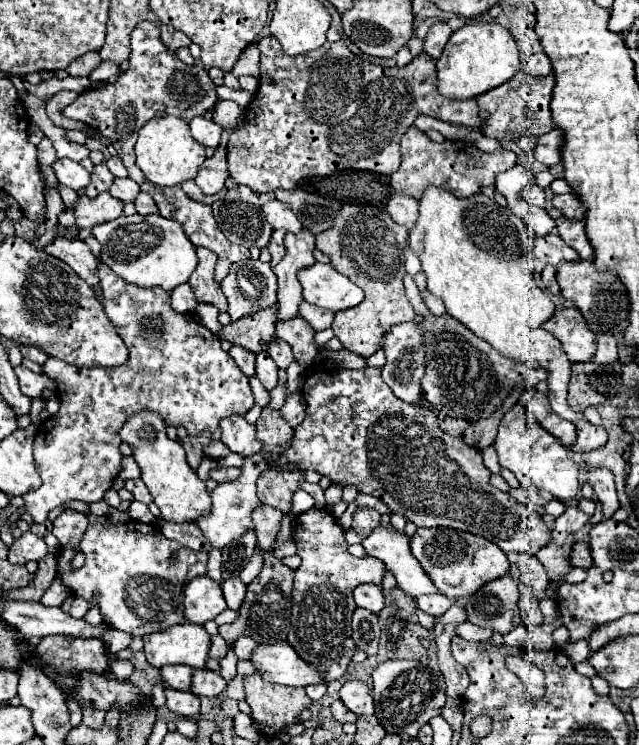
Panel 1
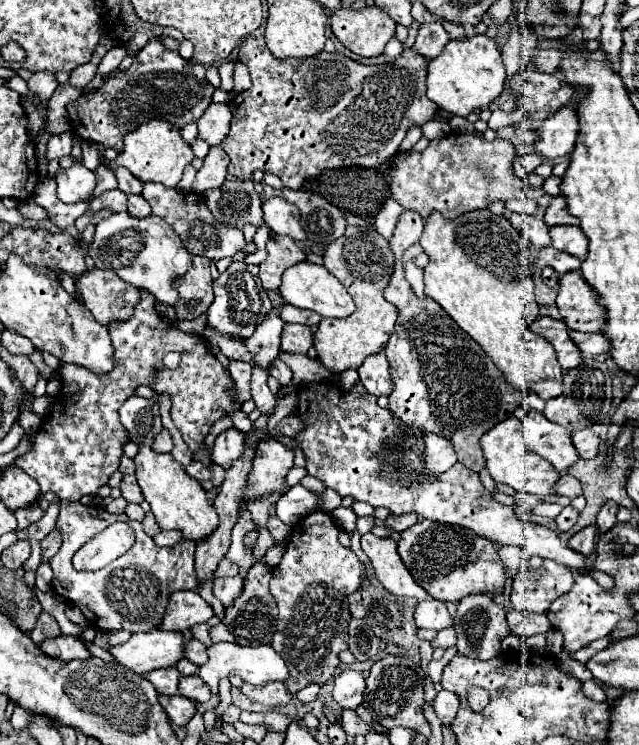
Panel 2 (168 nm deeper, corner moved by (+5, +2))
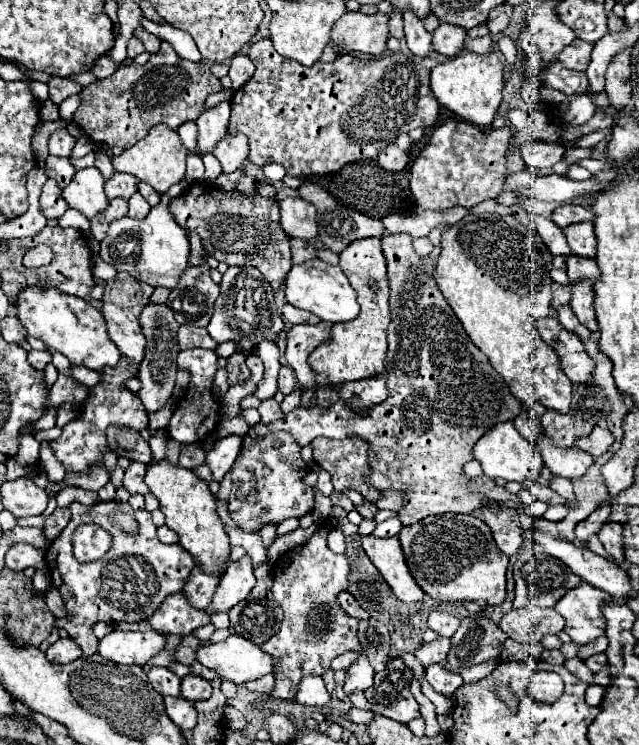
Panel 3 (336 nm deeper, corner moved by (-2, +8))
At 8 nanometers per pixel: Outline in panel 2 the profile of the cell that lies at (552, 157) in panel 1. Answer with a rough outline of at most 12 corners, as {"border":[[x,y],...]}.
{"border":[[573,100],[545,120],[535,152],[547,160],[573,152]]}

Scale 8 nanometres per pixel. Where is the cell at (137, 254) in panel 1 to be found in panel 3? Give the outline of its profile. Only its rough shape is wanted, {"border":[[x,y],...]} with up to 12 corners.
{"border":[[164,206],[112,222],[100,258],[150,286],[188,268],[188,236]]}

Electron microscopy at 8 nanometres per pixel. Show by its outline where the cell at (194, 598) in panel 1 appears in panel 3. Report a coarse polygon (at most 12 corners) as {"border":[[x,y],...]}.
{"border":[[168,596],[148,622],[160,634],[186,636],[210,616]]}

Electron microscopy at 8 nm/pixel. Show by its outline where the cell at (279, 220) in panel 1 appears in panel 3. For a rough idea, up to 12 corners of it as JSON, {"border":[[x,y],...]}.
{"border":[[302,198],[280,202],[280,224],[290,238],[318,234],[316,208]]}

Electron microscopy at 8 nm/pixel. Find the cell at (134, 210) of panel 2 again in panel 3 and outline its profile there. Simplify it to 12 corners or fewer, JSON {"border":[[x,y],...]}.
{"border":[[138,192],[128,200],[130,218],[146,218],[150,212]]}

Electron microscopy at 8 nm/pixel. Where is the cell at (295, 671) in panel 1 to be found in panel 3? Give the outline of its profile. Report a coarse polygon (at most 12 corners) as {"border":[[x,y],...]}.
{"border":[[230,634],[196,660],[238,686],[272,672],[272,658]]}

